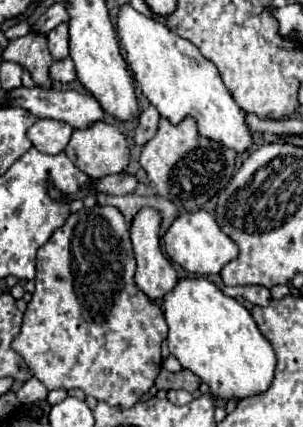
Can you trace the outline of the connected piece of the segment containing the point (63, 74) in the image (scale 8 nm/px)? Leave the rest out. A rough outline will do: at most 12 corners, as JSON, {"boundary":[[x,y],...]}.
{"boundary":[[70,57],[54,61],[50,77],[54,83],[74,81]]}

